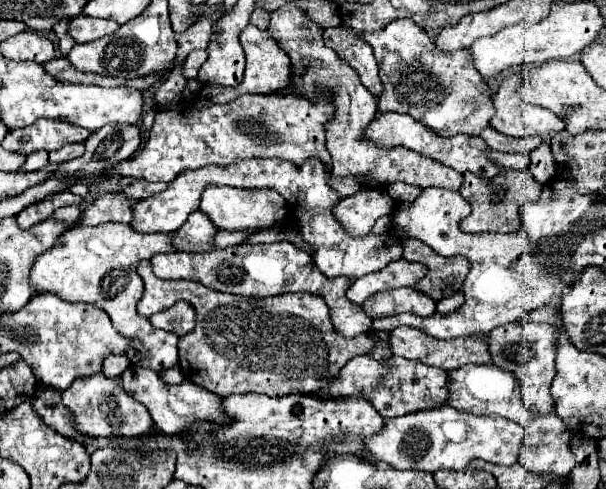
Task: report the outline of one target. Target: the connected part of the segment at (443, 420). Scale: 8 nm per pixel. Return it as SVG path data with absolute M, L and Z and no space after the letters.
M450 405L434 407L434 411L414 411L414 415L402 415L398 419L384 419L384 429L378 435L366 439L366 451L376 461L388 463L392 469L420 469L460 471L470 461L482 459L494 465L512 465L518 459L520 445L524 441L524 429L508 419L496 415L474 417L462 413Z

